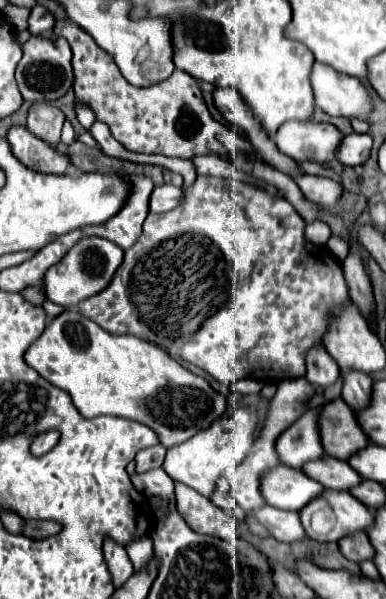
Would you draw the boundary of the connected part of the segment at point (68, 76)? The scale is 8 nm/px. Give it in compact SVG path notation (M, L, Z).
M30 36L30 40L22 46L22 52L24 56L16 68L16 84L22 98L28 102L52 102L62 98L74 82L72 64L70 64L72 52L68 42L64 38L50 40L42 36Z

